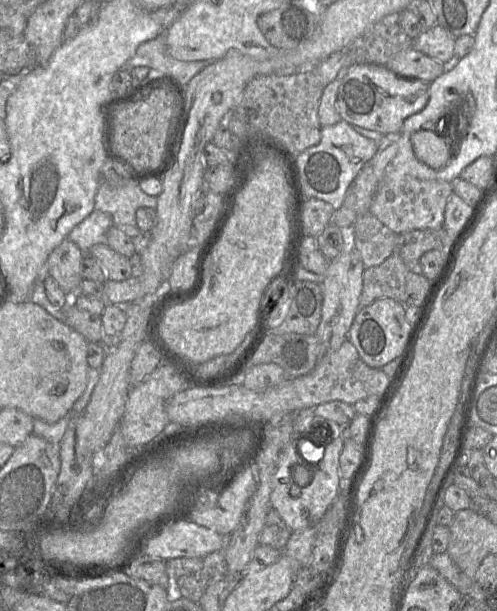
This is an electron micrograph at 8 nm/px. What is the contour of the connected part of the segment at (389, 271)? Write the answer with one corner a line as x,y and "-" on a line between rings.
398,254
378,266
365,268
359,310
380,298
406,302
406,278
410,269

